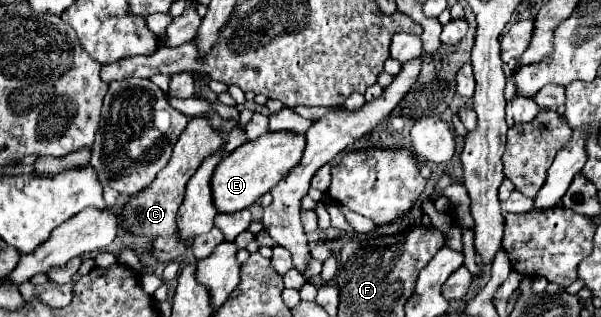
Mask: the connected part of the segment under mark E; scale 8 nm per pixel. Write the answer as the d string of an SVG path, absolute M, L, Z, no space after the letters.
M268 131L262 137L248 141L230 155L226 155L226 159L222 159L212 177L212 193L216 209L222 213L234 213L250 207L256 199L268 193L280 179L284 179L298 165L304 147L306 147L304 135L292 131L278 131L278 133Z

